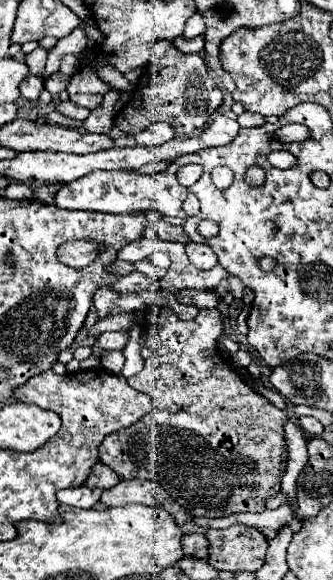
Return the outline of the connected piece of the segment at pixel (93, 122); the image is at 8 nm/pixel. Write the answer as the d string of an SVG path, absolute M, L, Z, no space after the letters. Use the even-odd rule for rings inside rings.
M111 89L105 95L101 107L99 109L93 109L91 115L83 121L83 131L87 131L87 133L109 133L111 127L113 127L113 117L115 117L113 105L117 103L119 95L121 95L119 91Z

